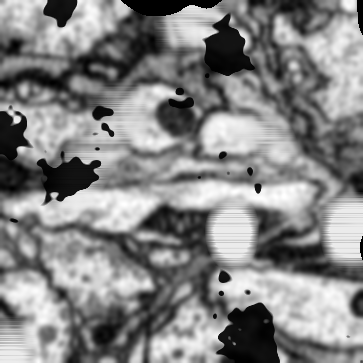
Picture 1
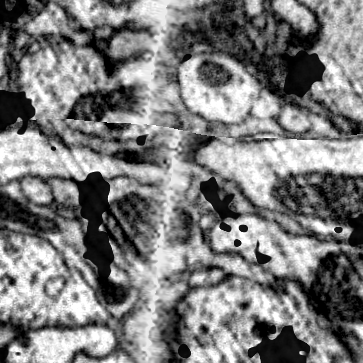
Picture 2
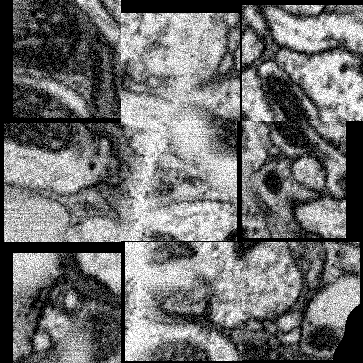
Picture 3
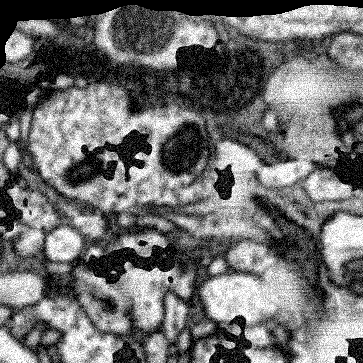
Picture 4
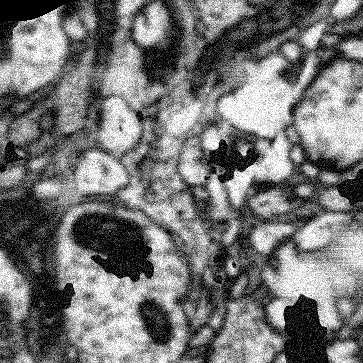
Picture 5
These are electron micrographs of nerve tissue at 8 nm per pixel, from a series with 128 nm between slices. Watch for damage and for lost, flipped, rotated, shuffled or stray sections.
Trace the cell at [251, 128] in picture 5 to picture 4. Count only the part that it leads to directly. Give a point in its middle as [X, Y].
[259, 336]

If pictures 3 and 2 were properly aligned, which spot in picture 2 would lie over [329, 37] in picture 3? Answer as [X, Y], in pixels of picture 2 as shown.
[60, 342]

